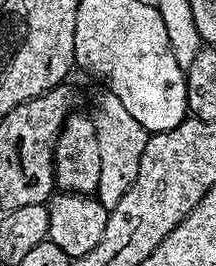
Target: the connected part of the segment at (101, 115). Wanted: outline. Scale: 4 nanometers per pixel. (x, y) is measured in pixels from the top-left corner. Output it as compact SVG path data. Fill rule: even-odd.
M103 91L101 95L96 106L96 114L93 113L92 116L100 149L99 185L95 195L102 206L112 210L136 180L140 157L150 134L140 126L140 122L132 118L128 110L125 110L120 98L107 91Z

